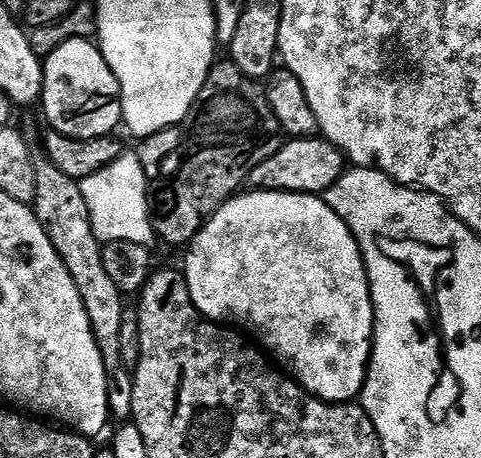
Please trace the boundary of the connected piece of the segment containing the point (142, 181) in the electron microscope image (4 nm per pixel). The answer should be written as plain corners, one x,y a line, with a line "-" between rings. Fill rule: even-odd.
124,152
115,162
84,179
80,185
99,242
131,242
150,246
155,241
156,222
154,218
150,219
151,183
144,168
140,168
137,153

